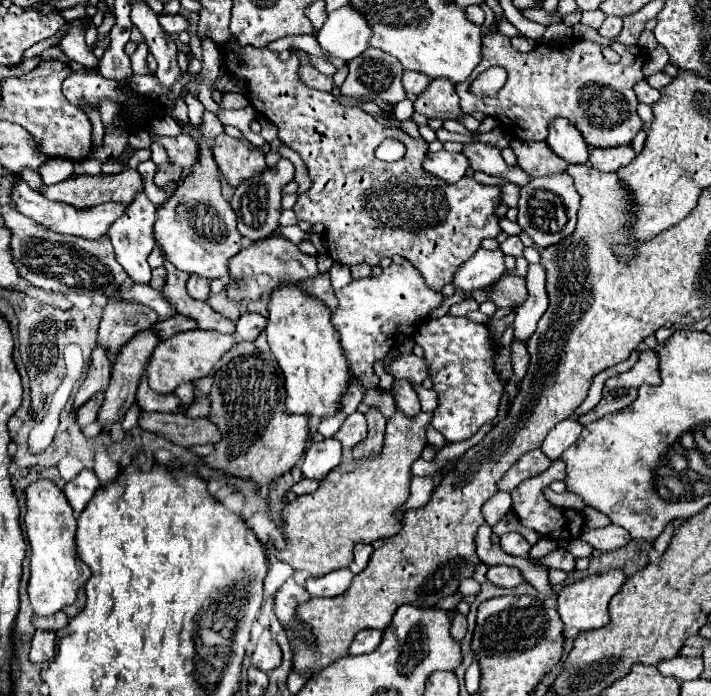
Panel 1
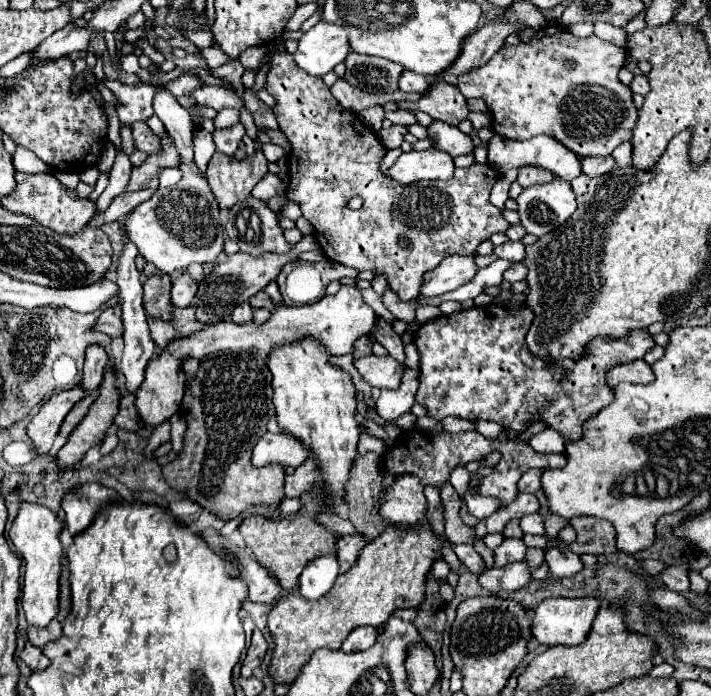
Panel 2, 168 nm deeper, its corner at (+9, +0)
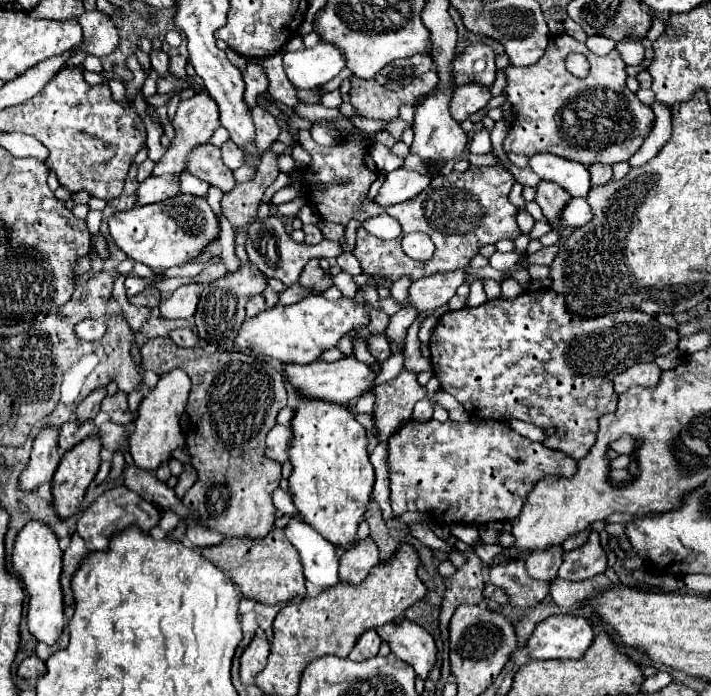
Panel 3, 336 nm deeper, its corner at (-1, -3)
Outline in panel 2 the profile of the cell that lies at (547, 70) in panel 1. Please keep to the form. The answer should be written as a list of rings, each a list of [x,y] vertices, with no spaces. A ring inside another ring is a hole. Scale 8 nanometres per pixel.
[[[547,24],[535,32],[529,44],[521,42],[517,46],[503,46],[485,66],[459,76],[457,88],[465,98],[485,100],[493,112],[493,130],[503,138],[529,140],[537,134],[547,134],[575,152],[577,158],[609,156],[621,142],[633,138],[633,126],[637,122],[637,108],[631,98],[631,88],[623,86],[617,78],[625,62],[625,54],[627,52],[623,48],[597,36],[575,38],[565,28],[561,30],[553,24]],[[569,58],[575,60],[571,70],[565,68],[565,60]]]

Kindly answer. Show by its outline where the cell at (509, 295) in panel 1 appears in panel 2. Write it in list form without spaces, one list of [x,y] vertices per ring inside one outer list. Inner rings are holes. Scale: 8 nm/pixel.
[[[513,264],[509,270],[505,270],[505,274],[503,274],[503,280],[507,280],[507,282],[517,282],[517,280],[525,280],[525,276],[527,276],[527,268],[525,268],[525,264]]]

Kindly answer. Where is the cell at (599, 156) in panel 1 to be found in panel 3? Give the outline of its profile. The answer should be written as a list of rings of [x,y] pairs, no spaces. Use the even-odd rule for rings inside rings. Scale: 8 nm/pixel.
[[[599,163],[591,165],[589,173],[591,173],[591,185],[605,185],[613,177],[613,169],[609,165],[599,165]]]

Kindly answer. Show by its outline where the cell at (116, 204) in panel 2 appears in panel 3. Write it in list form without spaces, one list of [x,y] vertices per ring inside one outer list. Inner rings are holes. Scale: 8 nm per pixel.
[[[161,175],[161,177],[147,177],[143,183],[139,183],[135,191],[135,203],[147,205],[165,201],[179,193],[179,175]]]

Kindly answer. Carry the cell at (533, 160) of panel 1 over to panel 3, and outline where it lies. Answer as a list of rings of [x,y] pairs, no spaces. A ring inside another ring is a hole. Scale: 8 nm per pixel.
[[[539,181],[535,201],[547,219],[555,221],[559,211],[563,209],[563,203],[567,203],[567,199],[571,199],[571,195],[567,195],[567,191],[563,191],[563,187],[559,187],[557,183]]]

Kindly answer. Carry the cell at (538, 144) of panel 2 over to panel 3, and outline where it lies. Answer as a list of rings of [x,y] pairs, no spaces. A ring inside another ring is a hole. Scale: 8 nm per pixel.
[[[537,153],[529,157],[529,167],[545,181],[559,183],[571,197],[585,197],[589,191],[589,171],[585,165],[559,155]]]

